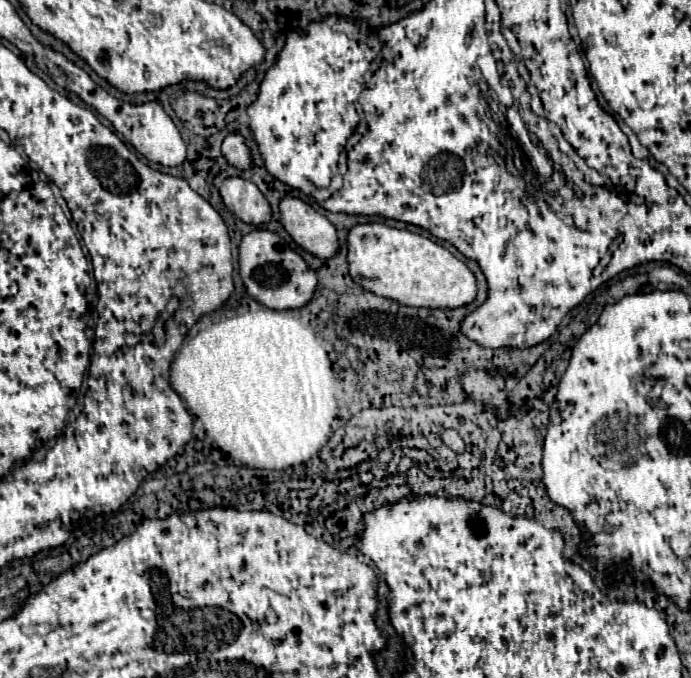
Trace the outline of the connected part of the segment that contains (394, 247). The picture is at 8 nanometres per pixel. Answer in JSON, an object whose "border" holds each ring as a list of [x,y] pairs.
{"border":[[[368,222],[368,224],[356,224],[348,234],[348,264],[350,264],[350,276],[362,284],[366,290],[374,292],[376,296],[384,296],[390,300],[396,300],[404,306],[424,306],[424,308],[460,308],[476,298],[476,278],[472,270],[460,262],[454,254],[450,254],[444,246],[432,242],[430,238],[424,238],[420,234],[414,234],[404,228],[392,228],[380,222]]]}

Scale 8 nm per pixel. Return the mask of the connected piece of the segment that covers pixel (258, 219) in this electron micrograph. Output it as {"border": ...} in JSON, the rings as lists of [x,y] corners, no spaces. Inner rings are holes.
{"border":[[[240,176],[226,178],[220,188],[220,196],[226,208],[232,214],[236,214],[240,220],[244,220],[246,224],[260,226],[260,224],[270,222],[272,218],[268,200],[250,180],[244,180]]]}

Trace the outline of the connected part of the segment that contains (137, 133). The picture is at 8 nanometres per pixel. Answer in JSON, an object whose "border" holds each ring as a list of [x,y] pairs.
{"border":[[[96,84],[96,94],[92,94],[92,108],[104,116],[118,134],[124,136],[142,156],[146,156],[152,162],[158,162],[162,166],[178,166],[186,160],[186,146],[176,130],[176,124],[172,118],[164,112],[164,108],[156,102],[146,102],[146,104],[130,104],[122,102],[116,96],[108,94],[104,88]]]}

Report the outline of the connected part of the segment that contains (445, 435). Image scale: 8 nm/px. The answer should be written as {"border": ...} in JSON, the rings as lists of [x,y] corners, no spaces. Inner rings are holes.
{"border":[[[444,430],[442,432],[442,440],[444,444],[454,450],[454,452],[464,452],[464,441],[460,438],[460,434],[456,430]]]}

